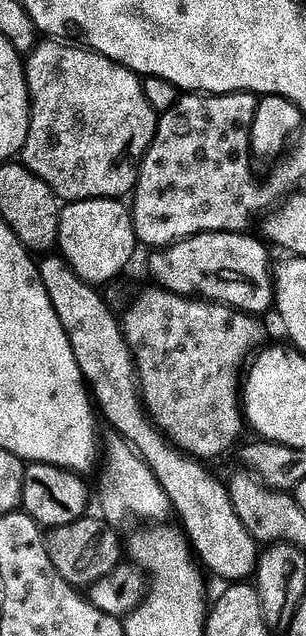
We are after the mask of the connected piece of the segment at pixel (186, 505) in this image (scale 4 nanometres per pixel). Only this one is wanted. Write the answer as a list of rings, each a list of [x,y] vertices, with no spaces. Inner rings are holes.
[[[50,254],[43,260],[46,261],[41,261],[40,264],[42,285],[56,310],[56,318],[60,318],[60,326],[64,326],[64,334],[68,334],[68,342],[72,342],[72,354],[76,354],[76,362],[101,417],[103,414],[107,422],[118,431],[115,433],[138,453],[152,474],[156,474],[156,480],[170,499],[176,518],[178,516],[182,522],[181,529],[190,541],[201,567],[231,583],[253,577],[260,550],[255,543],[244,537],[246,527],[232,506],[229,487],[223,481],[221,484],[206,469],[209,467],[203,461],[179,452],[147,416],[138,386],[138,369],[134,367],[134,356],[122,334],[116,312],[114,316],[113,310],[106,305],[105,298],[98,293],[101,291],[93,284],[85,284],[66,265],[61,255]],[[234,536],[238,537],[234,540]],[[234,568],[238,568],[242,576]]]

